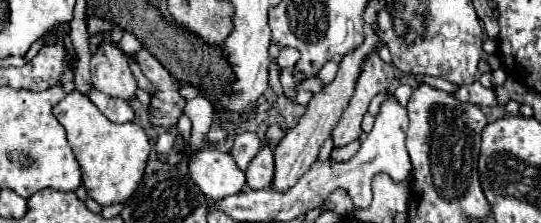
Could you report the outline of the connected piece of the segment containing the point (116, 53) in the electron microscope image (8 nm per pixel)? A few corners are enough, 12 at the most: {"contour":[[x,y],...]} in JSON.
{"contour":[[114,44],[90,60],[92,84],[126,102],[138,84]]}

